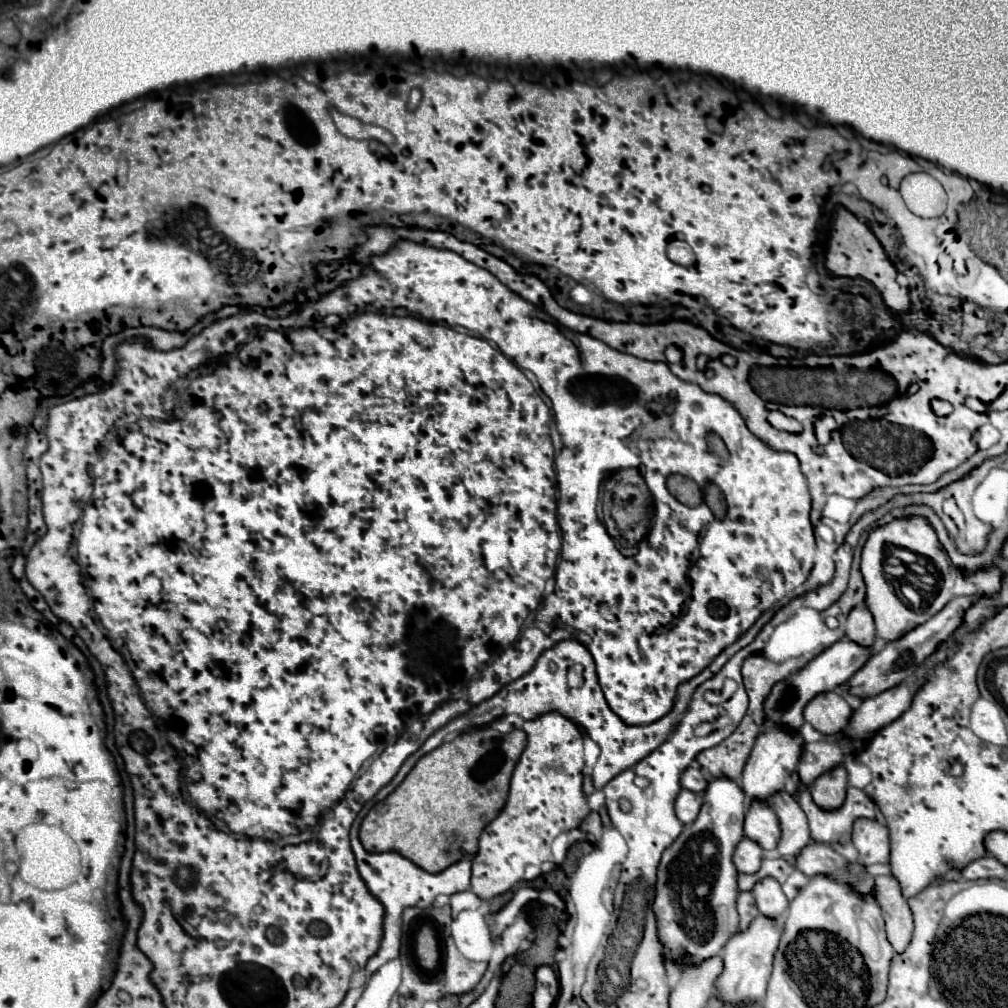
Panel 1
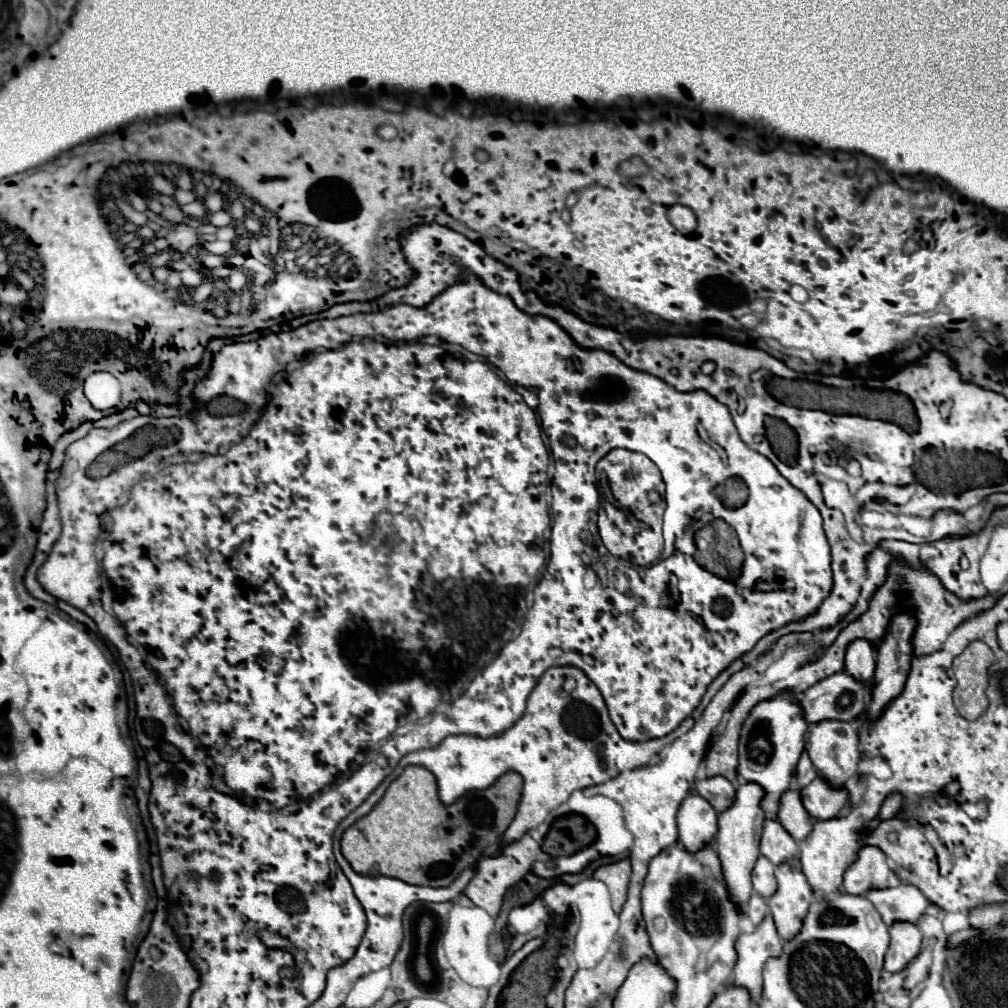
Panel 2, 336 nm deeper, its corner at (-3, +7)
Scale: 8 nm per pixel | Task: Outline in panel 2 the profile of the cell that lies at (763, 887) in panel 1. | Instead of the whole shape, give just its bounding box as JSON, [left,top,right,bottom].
[731,917,783,1005]

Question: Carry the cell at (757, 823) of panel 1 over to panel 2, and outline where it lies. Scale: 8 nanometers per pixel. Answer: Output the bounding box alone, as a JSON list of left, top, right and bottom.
[761,819,797,867]

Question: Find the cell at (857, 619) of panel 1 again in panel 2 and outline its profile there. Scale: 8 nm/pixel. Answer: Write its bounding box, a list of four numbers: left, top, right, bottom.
[845,639,875,683]

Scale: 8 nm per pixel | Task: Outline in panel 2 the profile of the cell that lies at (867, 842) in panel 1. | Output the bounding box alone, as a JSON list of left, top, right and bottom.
[843,847,889,895]

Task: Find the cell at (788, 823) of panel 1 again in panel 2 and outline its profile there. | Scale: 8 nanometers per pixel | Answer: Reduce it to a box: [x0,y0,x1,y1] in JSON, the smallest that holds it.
[769,865,815,941]

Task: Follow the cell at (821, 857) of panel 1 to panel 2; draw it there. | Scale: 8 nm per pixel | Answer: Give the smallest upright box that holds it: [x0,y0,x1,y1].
[867,883,931,925]

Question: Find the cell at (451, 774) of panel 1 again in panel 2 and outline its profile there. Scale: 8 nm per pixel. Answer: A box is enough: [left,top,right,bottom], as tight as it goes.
[341,767,523,887]

